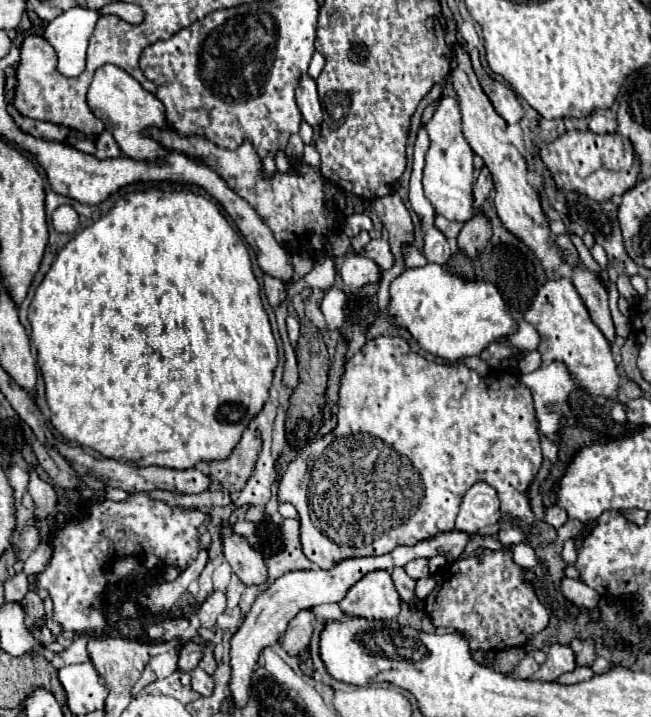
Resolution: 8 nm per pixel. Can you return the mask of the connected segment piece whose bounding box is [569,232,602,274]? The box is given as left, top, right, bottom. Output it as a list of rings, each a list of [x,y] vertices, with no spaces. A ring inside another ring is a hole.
[[[569,232],[569,237],[576,247],[584,265],[586,265],[590,270],[596,272],[597,274],[600,273],[602,271],[601,266],[593,259],[589,249],[583,243],[583,240],[572,232]]]

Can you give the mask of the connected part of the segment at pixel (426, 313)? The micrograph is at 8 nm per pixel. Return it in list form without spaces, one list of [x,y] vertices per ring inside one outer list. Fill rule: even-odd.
[[[438,263],[406,269],[394,279],[388,311],[394,315],[394,323],[408,327],[426,351],[446,361],[476,357],[490,343],[502,343],[518,329],[500,291],[490,281],[468,281]]]

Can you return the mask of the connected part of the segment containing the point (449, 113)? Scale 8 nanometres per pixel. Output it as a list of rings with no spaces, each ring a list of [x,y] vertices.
[[[442,97],[436,103],[434,117],[426,125],[430,147],[426,151],[426,167],[424,167],[424,193],[428,201],[434,205],[436,213],[444,215],[450,221],[468,221],[472,219],[472,183],[474,183],[474,153],[462,135],[462,119],[460,107],[454,97]]]

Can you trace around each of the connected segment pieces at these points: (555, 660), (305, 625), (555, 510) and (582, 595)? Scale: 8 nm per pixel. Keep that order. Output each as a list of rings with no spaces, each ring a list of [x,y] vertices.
[[[552,645],[548,649],[548,659],[544,661],[544,665],[540,667],[540,671],[534,675],[534,679],[558,679],[564,673],[570,673],[576,669],[576,655],[570,647],[560,647],[560,645]]]
[[[300,611],[288,623],[288,629],[280,639],[280,643],[288,655],[300,655],[308,647],[308,641],[312,635],[312,623],[314,623],[312,611]]]
[[[558,505],[550,507],[550,509],[546,511],[546,521],[548,521],[550,525],[554,525],[554,527],[562,527],[562,525],[564,525],[564,509],[558,507]]]
[[[566,577],[564,583],[562,583],[562,591],[576,605],[582,605],[582,607],[588,607],[588,609],[594,609],[596,607],[598,595],[586,583],[580,583],[580,581],[574,581],[574,579],[568,579]]]

